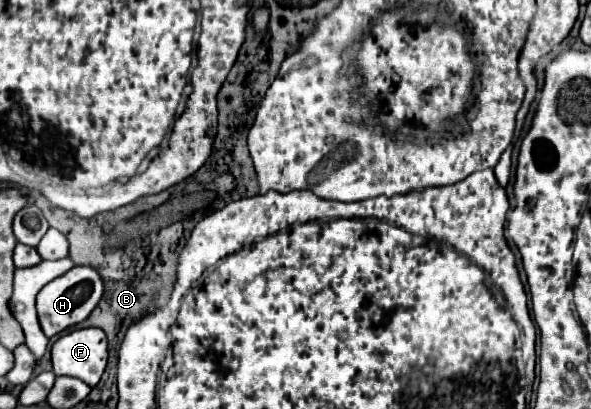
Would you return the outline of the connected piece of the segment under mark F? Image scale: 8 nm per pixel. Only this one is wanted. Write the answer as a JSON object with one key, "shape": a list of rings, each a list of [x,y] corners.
{"shape":[[[81,328],[61,336],[51,348],[55,376],[73,376],[95,386],[107,366],[107,338],[99,328]]]}

